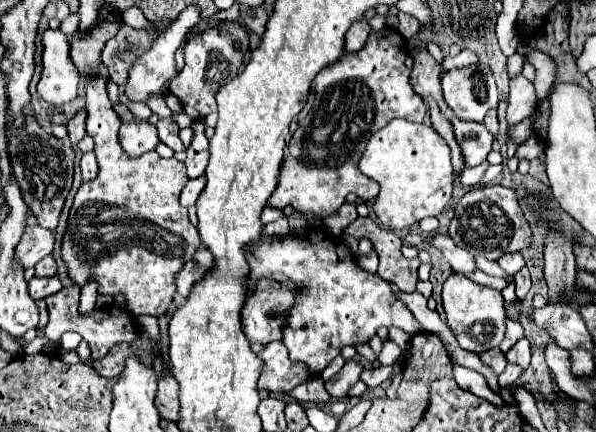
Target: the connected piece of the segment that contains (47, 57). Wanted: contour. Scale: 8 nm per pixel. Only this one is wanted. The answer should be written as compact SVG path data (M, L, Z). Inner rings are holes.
M57 29L43 33L43 75L37 85L39 95L51 105L65 105L79 95L81 77L75 63L71 63L71 43Z

